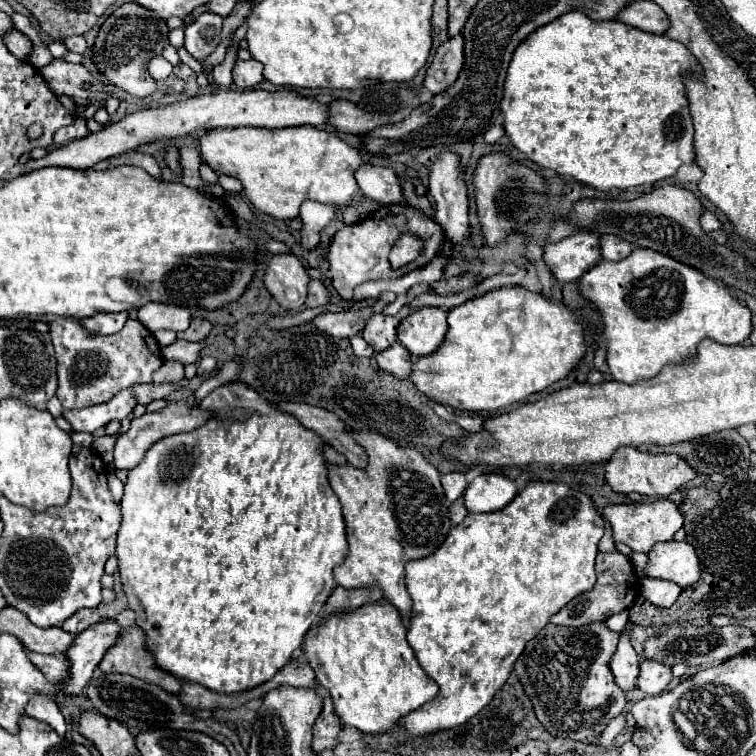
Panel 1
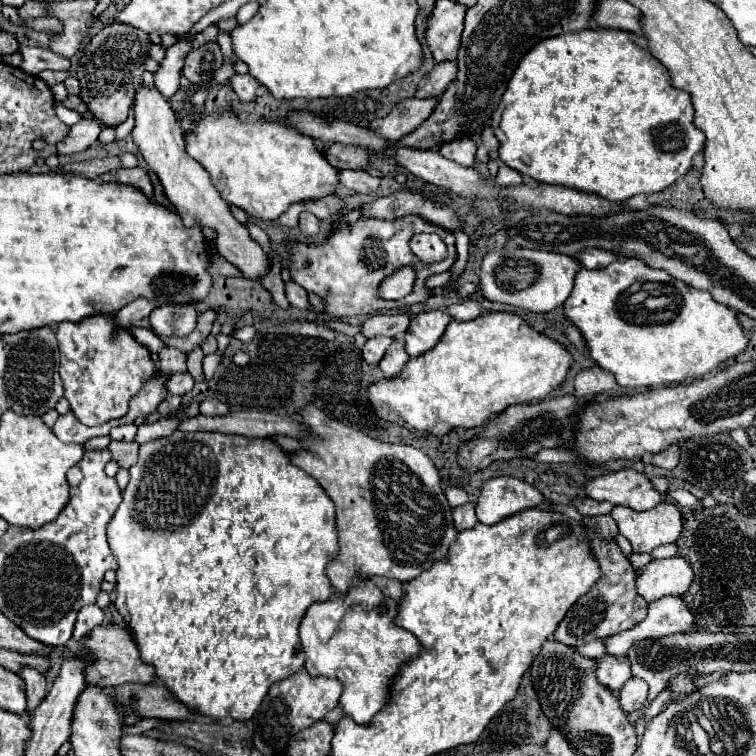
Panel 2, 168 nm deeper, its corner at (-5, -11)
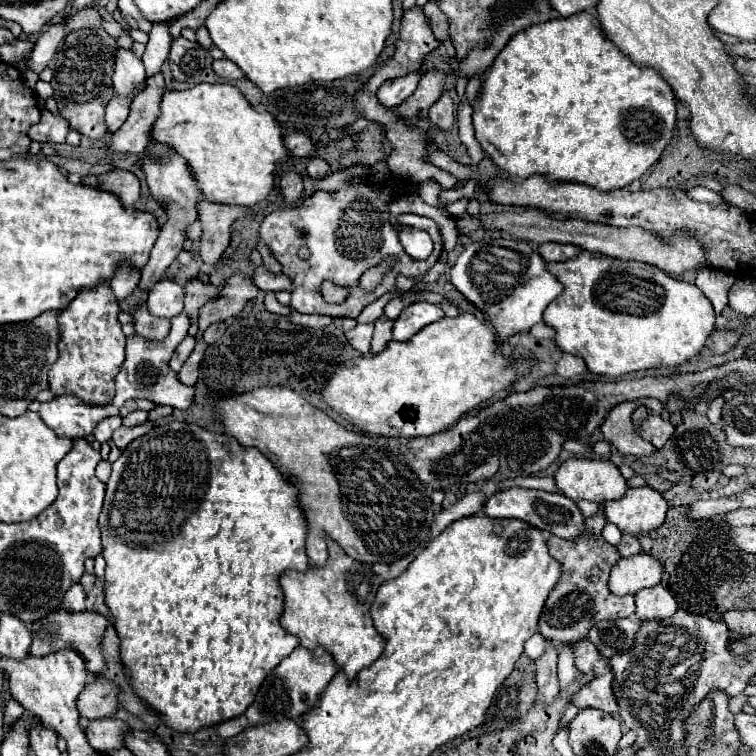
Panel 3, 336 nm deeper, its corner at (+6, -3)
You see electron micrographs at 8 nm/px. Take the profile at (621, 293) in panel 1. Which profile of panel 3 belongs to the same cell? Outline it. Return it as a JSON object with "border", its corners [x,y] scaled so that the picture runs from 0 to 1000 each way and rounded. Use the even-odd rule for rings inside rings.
{"border":[[[770,331],[746,347],[725,349],[725,360],[746,378],[743,389],[730,397],[720,413],[720,429],[733,434],[733,455],[757,471],[772,476],[786,495],[825,497],[831,492],[857,489],[865,484],[897,484],[921,471],[944,437],[947,415],[939,397],[921,376],[894,370],[852,347],[825,347],[788,333]]]}

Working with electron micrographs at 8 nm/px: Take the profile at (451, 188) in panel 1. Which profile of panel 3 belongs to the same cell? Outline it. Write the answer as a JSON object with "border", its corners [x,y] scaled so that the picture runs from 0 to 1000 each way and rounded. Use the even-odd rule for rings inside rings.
{"border":[[[585,122],[585,127],[566,146],[566,153],[569,153],[569,161],[577,169],[582,169],[587,175],[598,172],[598,164],[601,164],[601,132],[598,132],[595,122]]]}

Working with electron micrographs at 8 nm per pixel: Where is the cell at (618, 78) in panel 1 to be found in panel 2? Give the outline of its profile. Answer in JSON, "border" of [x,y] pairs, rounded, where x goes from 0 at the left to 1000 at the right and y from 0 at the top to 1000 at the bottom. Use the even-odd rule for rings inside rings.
{"border":[[[776,37],[769,42],[755,42],[745,48],[731,48],[718,53],[718,58],[710,58],[692,79],[687,82],[684,93],[679,95],[676,111],[671,114],[671,122],[665,124],[665,151],[663,159],[652,164],[655,180],[660,183],[660,209],[679,225],[721,243],[739,243],[750,246],[766,254],[776,257],[790,257],[806,267],[827,267],[829,262],[840,257],[861,257],[872,254],[888,243],[893,243],[901,233],[911,228],[917,220],[917,209],[933,198],[933,180],[917,167],[917,138],[914,127],[903,119],[890,116],[888,111],[888,98],[882,90],[869,93],[869,79],[858,66],[856,50],[845,45],[832,45],[827,40],[806,40],[806,37]]]}

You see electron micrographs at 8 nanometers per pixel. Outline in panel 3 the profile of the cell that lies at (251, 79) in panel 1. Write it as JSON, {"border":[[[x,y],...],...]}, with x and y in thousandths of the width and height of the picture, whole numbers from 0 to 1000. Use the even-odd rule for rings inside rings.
{"border":[[[302,77],[283,79],[280,93],[283,93],[288,101],[299,103],[299,106],[315,106],[315,103],[320,103],[320,101],[323,101],[323,95],[317,95],[317,90],[315,90],[307,79],[302,79]]]}

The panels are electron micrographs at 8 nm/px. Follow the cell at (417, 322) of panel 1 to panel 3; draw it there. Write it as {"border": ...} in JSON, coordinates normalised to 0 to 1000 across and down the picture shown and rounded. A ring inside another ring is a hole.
{"border":[[[550,399],[521,423],[521,450],[540,450],[550,439],[556,439],[561,431],[587,421],[587,413],[582,405],[569,399]]]}

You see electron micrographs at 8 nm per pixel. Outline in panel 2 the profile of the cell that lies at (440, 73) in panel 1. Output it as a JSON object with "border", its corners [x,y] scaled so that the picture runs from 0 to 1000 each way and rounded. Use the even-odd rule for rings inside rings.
{"border":[[[589,79],[575,85],[575,90],[557,106],[552,116],[552,130],[581,130],[591,114],[602,106],[604,101],[604,82]]]}

